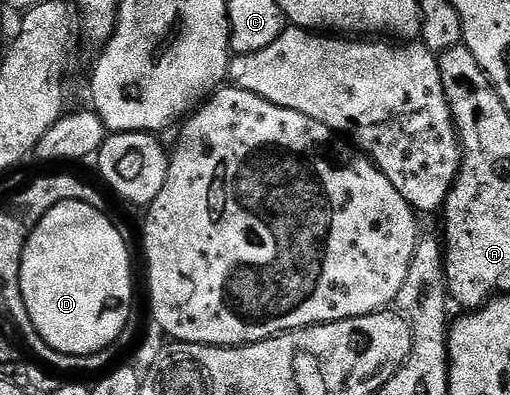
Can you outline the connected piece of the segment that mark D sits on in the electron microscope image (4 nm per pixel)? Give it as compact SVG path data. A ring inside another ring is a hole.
M80 202L57 204L49 216L34 223L21 260L19 287L29 320L33 320L37 332L49 348L70 354L73 358L84 358L111 349L132 321L131 301L135 298L135 282L131 279L131 250L122 232L103 212L98 206Z

